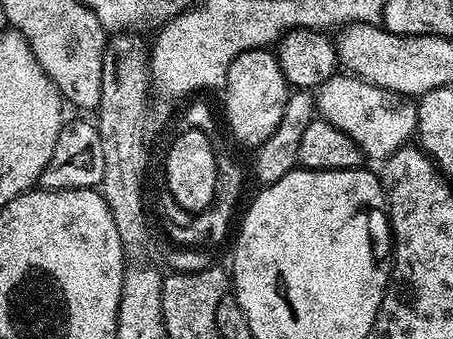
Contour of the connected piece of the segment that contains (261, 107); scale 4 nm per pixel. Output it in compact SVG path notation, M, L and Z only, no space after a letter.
M254 49L239 53L227 69L223 88L225 94L225 119L229 122L229 131L245 147L256 149L261 146L275 125L283 118L283 105L287 105L291 88L279 69L276 54L269 49Z

